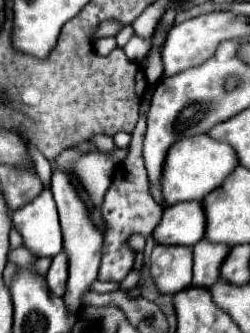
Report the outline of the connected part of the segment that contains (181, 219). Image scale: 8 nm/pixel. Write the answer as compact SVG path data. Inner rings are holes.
M183 202L167 206L161 222L153 230L157 244L195 246L205 234L205 218L201 218L201 202Z

